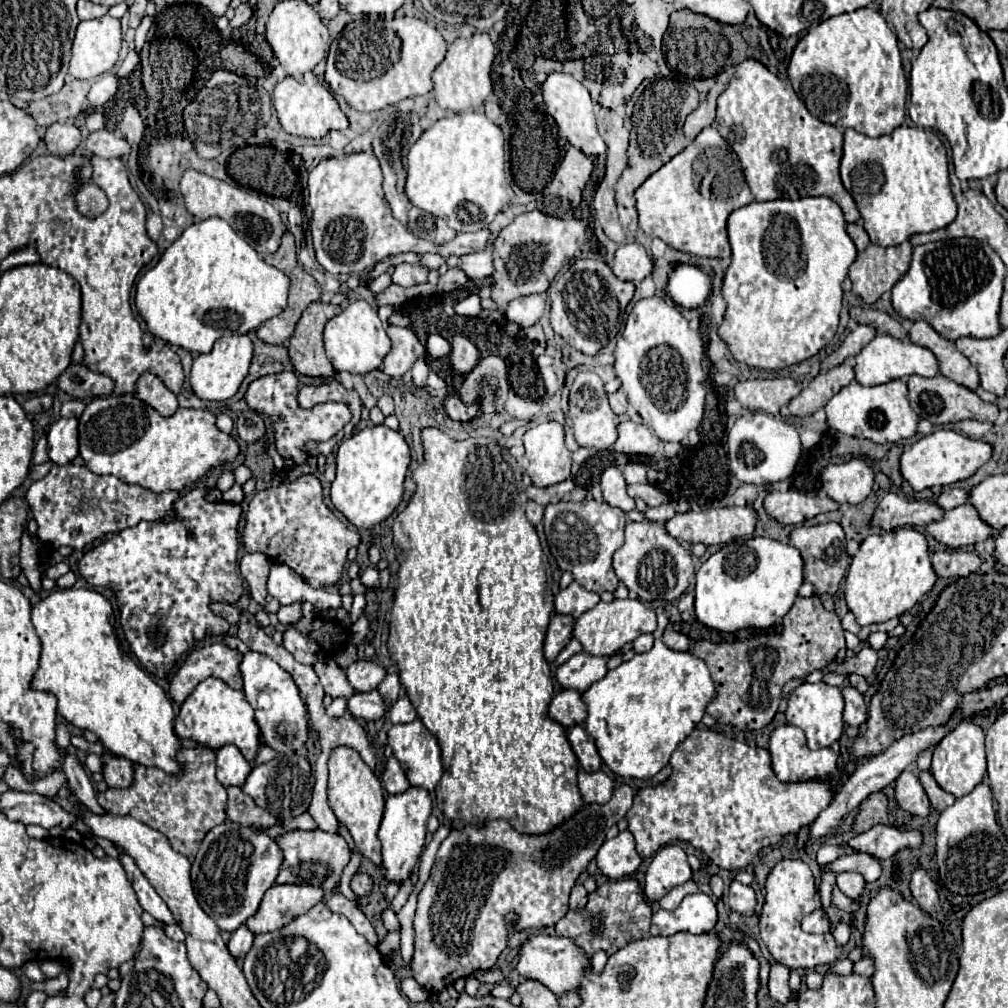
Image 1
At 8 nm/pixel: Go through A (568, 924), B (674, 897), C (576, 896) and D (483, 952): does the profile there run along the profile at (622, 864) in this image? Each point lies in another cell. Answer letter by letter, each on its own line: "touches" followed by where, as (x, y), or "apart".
A: touches (621, 878)
B: apart
C: apart
D: touches (599, 848)

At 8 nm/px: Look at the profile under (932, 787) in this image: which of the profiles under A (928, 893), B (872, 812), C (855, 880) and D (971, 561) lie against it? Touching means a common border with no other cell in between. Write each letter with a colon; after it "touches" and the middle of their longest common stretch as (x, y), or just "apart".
A: apart
B: apart
C: apart
D: apart

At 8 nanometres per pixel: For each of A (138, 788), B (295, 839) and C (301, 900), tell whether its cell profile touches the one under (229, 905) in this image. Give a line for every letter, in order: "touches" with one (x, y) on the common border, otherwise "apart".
A: touches (205, 835)
B: touches (282, 860)
C: touches (259, 903)

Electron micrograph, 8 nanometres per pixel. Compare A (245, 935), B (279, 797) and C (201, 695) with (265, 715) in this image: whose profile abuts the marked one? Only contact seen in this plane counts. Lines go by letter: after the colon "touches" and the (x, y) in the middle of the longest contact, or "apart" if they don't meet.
A: apart
B: touches (291, 753)
C: touches (254, 716)

